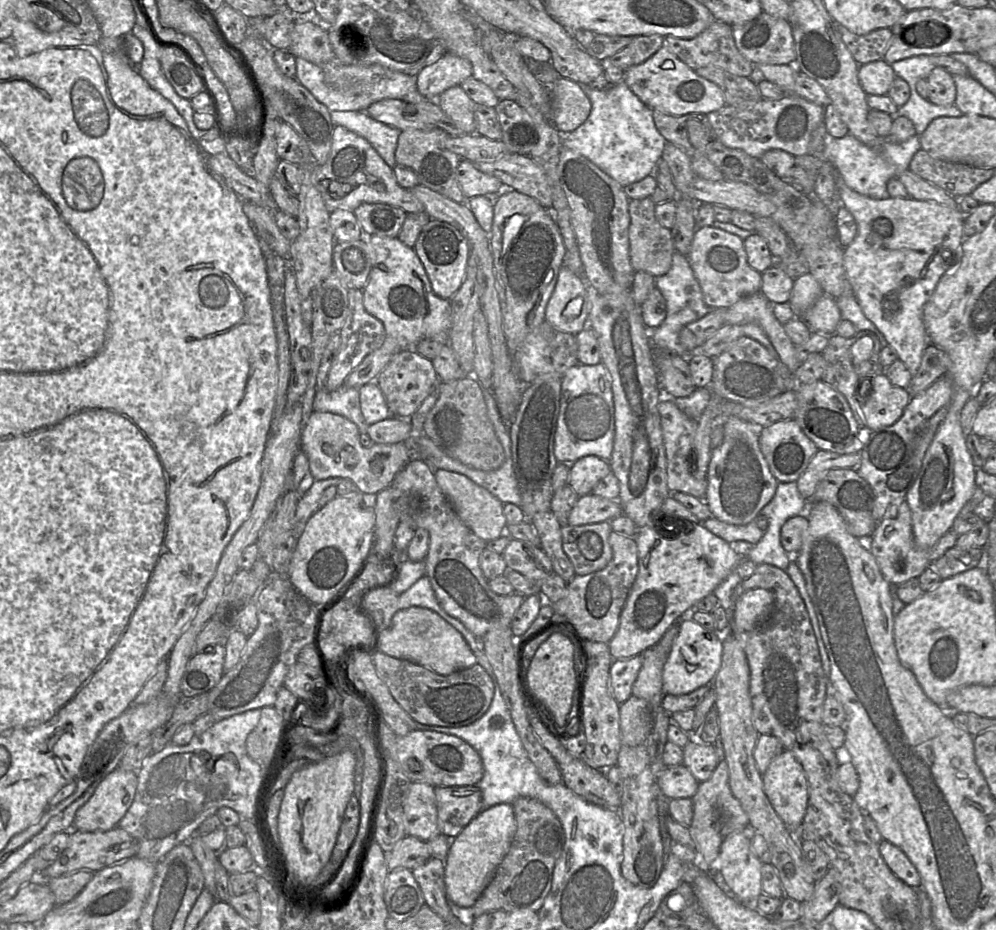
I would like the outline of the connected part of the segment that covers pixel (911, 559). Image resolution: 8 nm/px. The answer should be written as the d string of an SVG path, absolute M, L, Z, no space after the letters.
M906 500L891 504L884 517L878 522L871 535L870 551L874 555L880 571L891 585L901 584L921 575L935 560L956 545L958 535L950 530L931 548L923 549L916 545L912 531L911 509Z

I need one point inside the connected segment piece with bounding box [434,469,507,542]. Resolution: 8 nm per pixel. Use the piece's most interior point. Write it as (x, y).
(478, 509)

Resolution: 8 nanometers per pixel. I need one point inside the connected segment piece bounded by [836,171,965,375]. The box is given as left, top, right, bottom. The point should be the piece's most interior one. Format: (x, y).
(903, 247)

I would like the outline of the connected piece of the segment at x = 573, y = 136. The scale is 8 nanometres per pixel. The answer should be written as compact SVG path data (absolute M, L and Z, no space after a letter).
M623 79L603 90L585 84L580 84L580 87L590 99L591 112L582 125L563 137L562 146L590 160L622 188L652 175L666 143L655 126L653 110L633 93Z

